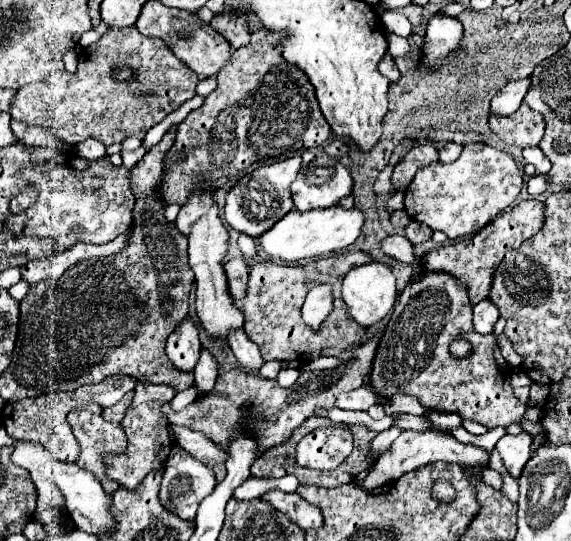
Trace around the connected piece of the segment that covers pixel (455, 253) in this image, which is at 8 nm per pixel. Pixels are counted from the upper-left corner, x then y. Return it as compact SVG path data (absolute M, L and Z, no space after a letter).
M523 200L521 204L511 206L509 210L499 214L495 220L491 220L481 232L477 232L469 238L463 238L459 242L453 242L449 246L429 250L425 256L421 256L421 260L423 260L421 264L427 270L445 270L445 272L465 280L469 286L469 300L471 300L471 304L477 304L479 300L485 300L489 296L493 272L501 264L505 252L511 248L517 248L523 240L537 234L543 222L545 222L545 204L539 200Z

